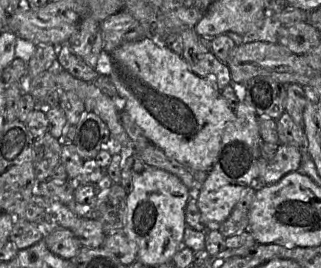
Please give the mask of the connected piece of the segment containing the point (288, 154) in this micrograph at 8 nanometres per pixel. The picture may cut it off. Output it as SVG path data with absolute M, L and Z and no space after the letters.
M279 144L274 157L269 162L264 163L261 156L260 184L273 184L290 172L300 171L301 161L300 148Z

